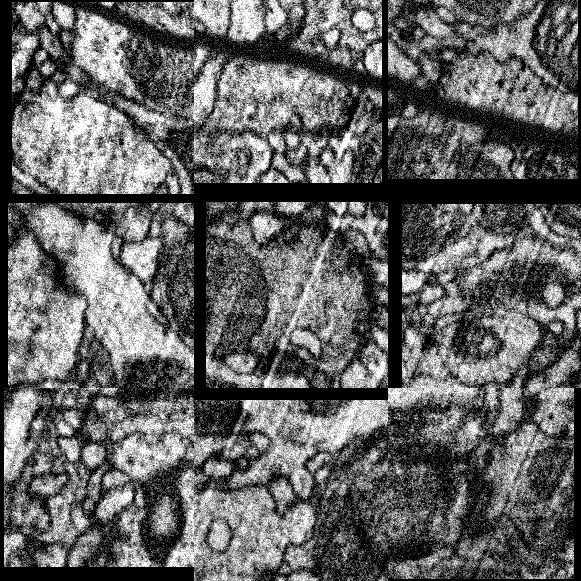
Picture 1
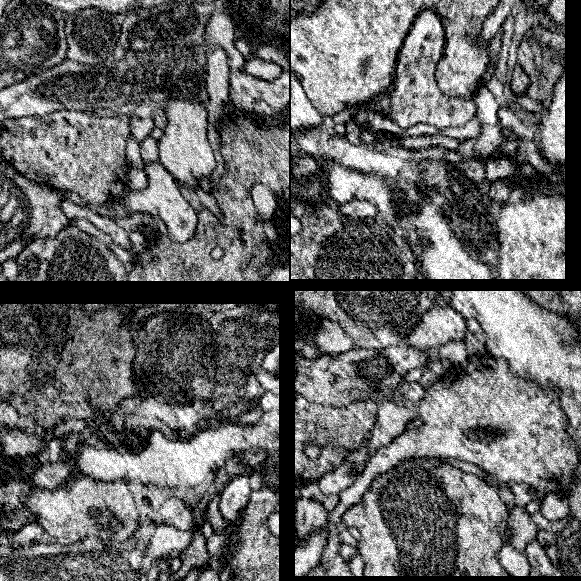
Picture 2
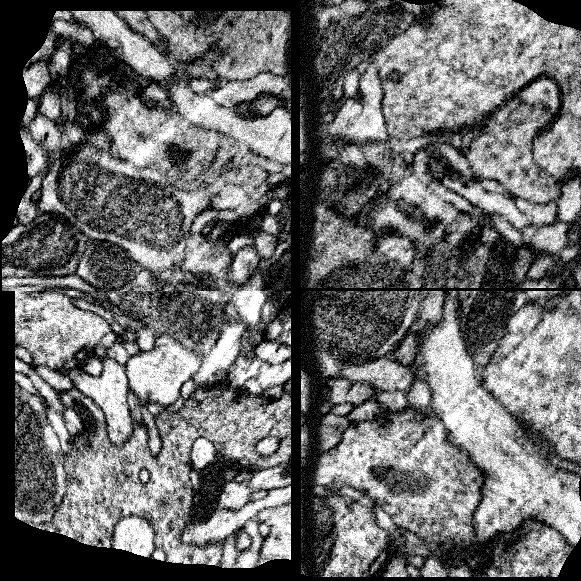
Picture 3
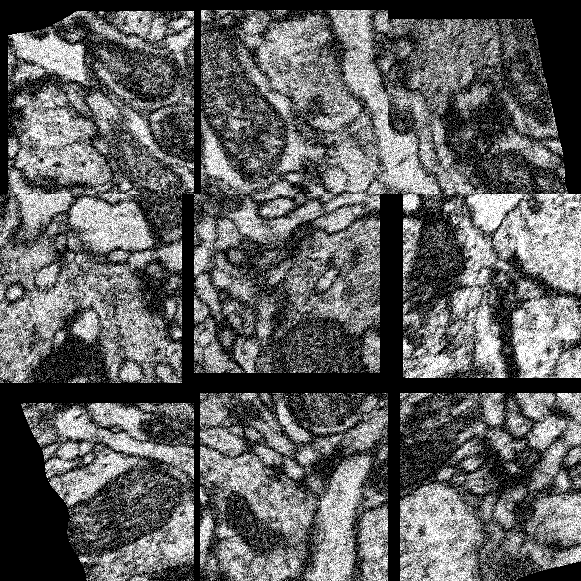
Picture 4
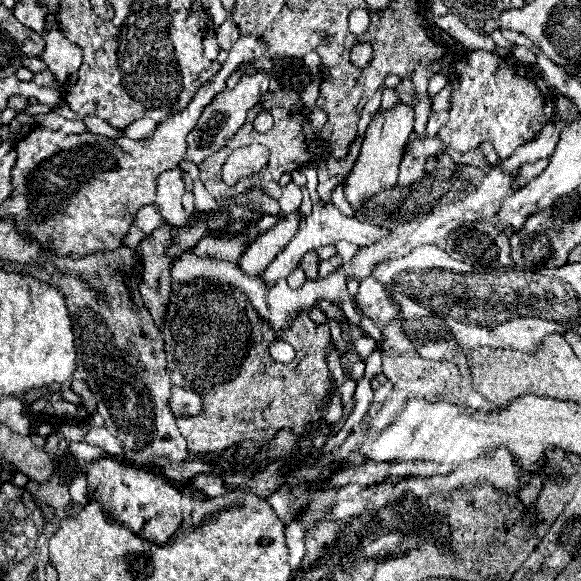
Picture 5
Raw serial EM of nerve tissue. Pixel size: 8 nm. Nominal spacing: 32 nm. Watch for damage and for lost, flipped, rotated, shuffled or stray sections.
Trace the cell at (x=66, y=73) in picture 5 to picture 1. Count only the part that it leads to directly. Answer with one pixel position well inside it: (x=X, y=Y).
(x=64, y=14)

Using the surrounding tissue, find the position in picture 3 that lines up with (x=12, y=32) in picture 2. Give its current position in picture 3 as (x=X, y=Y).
(x=32, y=240)

